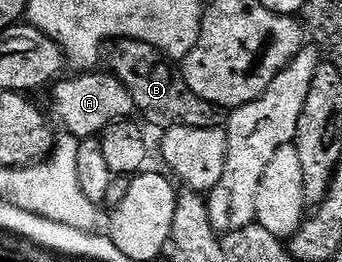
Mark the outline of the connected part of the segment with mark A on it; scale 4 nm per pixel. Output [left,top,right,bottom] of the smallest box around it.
[52,70,136,140]

